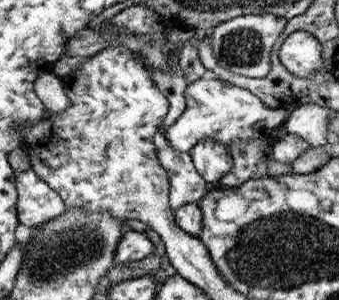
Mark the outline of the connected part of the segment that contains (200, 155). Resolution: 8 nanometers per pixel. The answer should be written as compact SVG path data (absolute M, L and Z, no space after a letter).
M205 139L197 143L190 152L195 170L211 186L215 181L223 179L233 169L231 151L227 151L221 143Z

